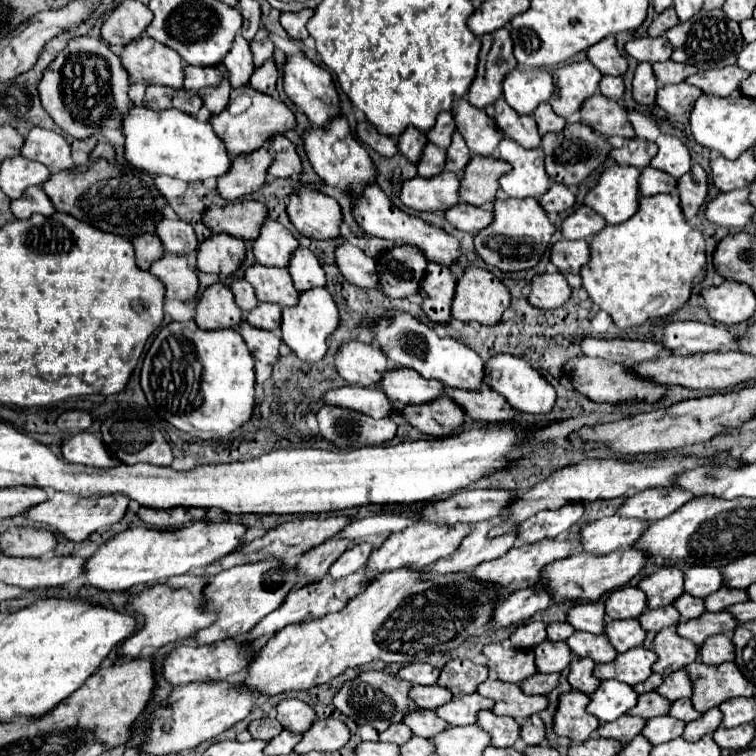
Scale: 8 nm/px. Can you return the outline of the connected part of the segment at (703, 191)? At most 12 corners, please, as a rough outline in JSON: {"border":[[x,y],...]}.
{"border":[[701,165],[679,179],[681,209],[693,219],[709,193]]}

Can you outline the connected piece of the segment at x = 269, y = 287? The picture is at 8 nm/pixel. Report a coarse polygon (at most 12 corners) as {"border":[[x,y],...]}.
{"border":[[255,263],[245,271],[259,301],[299,301],[287,269]]}

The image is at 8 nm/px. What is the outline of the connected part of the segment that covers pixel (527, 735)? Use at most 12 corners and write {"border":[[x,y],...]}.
{"border":[[539,715],[521,727],[521,739],[527,745],[545,741],[545,723]]}

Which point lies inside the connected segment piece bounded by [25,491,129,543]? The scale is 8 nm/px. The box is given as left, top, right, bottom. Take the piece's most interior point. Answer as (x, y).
(75, 518)

